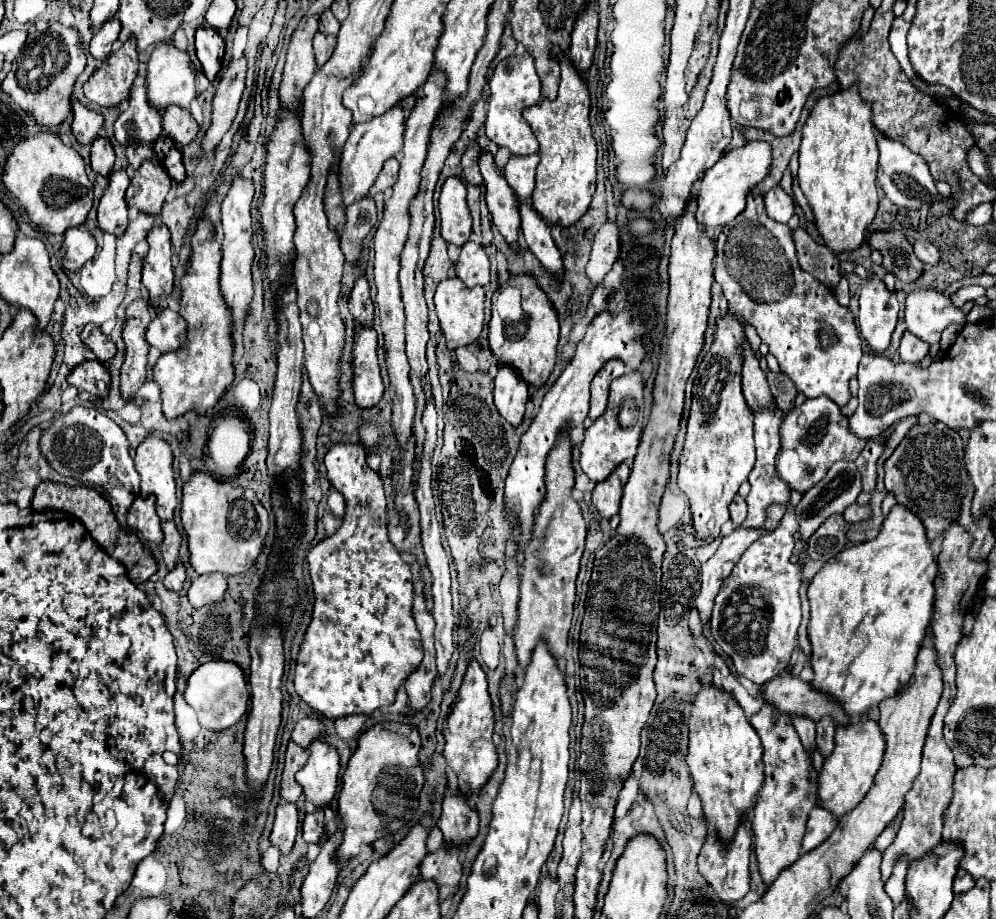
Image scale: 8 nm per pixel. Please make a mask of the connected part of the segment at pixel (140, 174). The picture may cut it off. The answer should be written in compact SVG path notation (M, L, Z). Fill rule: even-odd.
M144 161L126 191L126 203L130 207L138 207L144 213L158 215L164 205L164 197L172 187L172 179L166 167L160 161Z

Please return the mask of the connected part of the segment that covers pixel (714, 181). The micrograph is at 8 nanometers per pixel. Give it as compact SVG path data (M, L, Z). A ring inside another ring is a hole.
M752 141L746 143L740 149L732 149L728 153L724 153L714 167L710 167L698 187L698 209L696 209L696 221L700 229L716 229L722 225L728 225L732 219L736 219L736 215L740 215L740 211L744 211L744 195L748 195L748 191L752 191L756 187L756 183L760 183L770 169L772 163L772 149L766 141Z

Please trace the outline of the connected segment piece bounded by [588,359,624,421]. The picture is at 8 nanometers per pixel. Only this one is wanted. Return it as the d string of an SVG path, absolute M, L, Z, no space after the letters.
M614 359L608 361L596 373L596 377L592 381L592 397L590 397L590 413L588 413L588 417L592 421L598 419L604 413L606 403L608 403L608 387L620 375L624 375L624 363L622 361L614 361Z

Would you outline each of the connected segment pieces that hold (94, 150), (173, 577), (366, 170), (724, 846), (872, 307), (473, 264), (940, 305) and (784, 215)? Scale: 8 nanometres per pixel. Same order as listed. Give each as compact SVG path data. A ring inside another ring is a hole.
M96 137L90 145L90 165L98 175L108 177L114 167L114 149L106 137Z
M178 563L172 571L168 571L168 573L166 573L166 577L164 577L164 585L166 585L168 589L172 589L172 591L180 591L180 589L182 589L184 579L186 579L184 565L182 565L182 563Z
M394 105L390 111L366 121L356 123L348 141L342 147L340 157L340 187L344 195L344 203L350 205L370 193L370 187L374 185L374 179L378 177L378 171L382 169L384 161L390 157L396 157L402 147L402 133L404 133L404 111L400 105Z
M746 817L742 819L742 823L738 825L738 831L734 833L732 841L724 843L716 829L710 829L704 847L700 849L698 855L698 871L706 877L706 881L714 887L714 891L720 895L720 899L724 901L738 901L748 893L750 887L750 875L748 875L748 859L750 859L750 847L752 847L752 837L744 827Z
M876 275L868 277L860 291L860 333L868 345L882 353L890 345L892 331L898 321L898 299L894 291L888 291L884 281Z
M464 243L462 253L458 263L454 265L456 277L466 285L466 287L476 287L482 285L486 287L490 281L490 261L482 245L478 243Z
M918 289L906 299L906 327L910 333L926 341L928 345L938 343L948 323L962 325L966 315L956 309L950 297L934 289Z
M782 187L770 189L764 195L764 203L768 217L772 217L778 223L788 223L788 219L794 215L794 201Z

